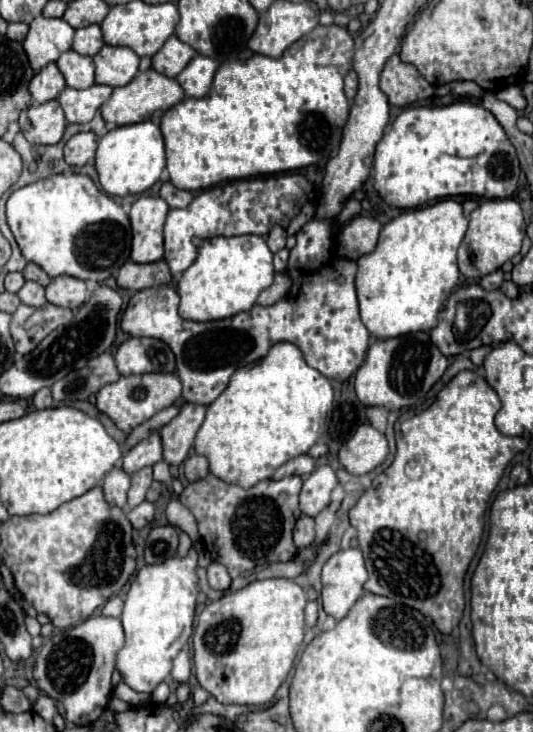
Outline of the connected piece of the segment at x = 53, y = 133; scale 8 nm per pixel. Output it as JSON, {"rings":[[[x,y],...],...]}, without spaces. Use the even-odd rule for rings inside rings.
{"rings":[[[57,100],[33,104],[19,118],[21,132],[31,144],[57,144],[67,126],[63,110]]]}

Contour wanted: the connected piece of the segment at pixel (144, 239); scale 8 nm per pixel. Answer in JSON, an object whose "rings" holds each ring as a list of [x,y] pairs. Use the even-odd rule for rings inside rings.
{"rings":[[[141,196],[133,202],[129,220],[133,230],[131,260],[139,264],[157,262],[163,258],[163,224],[169,206],[163,198]]]}

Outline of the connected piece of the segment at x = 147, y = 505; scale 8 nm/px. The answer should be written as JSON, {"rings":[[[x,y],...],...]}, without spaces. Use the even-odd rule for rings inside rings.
{"rings":[[[143,500],[137,508],[127,510],[127,518],[131,520],[135,530],[141,530],[143,526],[147,526],[153,520],[153,512],[155,512],[155,504],[149,500]]]}

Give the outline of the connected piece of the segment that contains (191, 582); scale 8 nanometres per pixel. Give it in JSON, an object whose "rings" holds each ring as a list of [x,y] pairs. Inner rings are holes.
{"rings":[[[173,556],[161,564],[143,566],[131,582],[121,614],[125,646],[117,654],[117,670],[121,672],[123,682],[135,692],[151,694],[157,684],[167,680],[175,656],[191,638],[199,594],[197,568],[195,556]]]}

